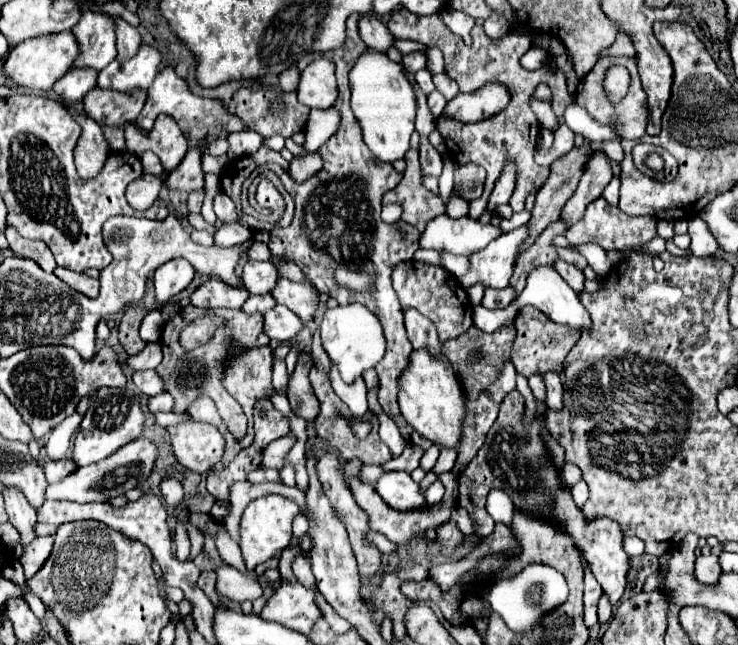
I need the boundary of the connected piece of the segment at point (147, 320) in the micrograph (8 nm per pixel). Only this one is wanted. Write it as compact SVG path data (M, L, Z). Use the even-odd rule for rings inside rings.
M160 309L149 311L139 327L141 339L147 343L159 341L164 326Z

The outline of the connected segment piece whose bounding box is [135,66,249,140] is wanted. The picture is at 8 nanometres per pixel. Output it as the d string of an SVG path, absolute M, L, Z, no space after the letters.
M171 66L163 68L155 82L149 86L149 96L147 96L147 102L145 102L145 108L141 110L141 114L137 116L135 124L149 132L151 126L153 126L153 120L159 116L159 114L169 114L181 128L181 132L185 134L185 138L189 140L203 140L207 138L207 132L211 126L215 128L221 128L225 132L243 132L243 130L249 130L245 126L245 122L235 114L235 112L229 112L229 108L221 102L221 100L209 100L209 98L201 98L201 96L195 96L191 92L191 88L187 86L187 82L183 78L179 78L175 74L175 70Z

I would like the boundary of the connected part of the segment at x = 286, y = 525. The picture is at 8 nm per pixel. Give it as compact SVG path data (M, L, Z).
M267 494L261 496L257 500L253 500L241 518L241 552L243 552L243 560L247 564L249 570L253 570L257 564L277 556L283 548L289 546L291 542L291 524L295 520L295 516L301 514L299 504L295 504L293 500L279 496L279 494Z

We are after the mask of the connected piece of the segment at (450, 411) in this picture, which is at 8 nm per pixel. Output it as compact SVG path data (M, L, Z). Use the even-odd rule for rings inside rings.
M427 348L411 350L407 368L401 372L397 382L399 382L397 402L399 402L401 414L407 420L407 424L413 426L417 432L421 432L425 438L433 440L435 444L457 446L457 438L461 436L461 418L463 418L463 412L465 412L465 398L463 398L463 390L461 390L459 378L455 374L455 370L449 366L449 362L445 360L445 356L437 356L435 358L433 354L429 354Z

